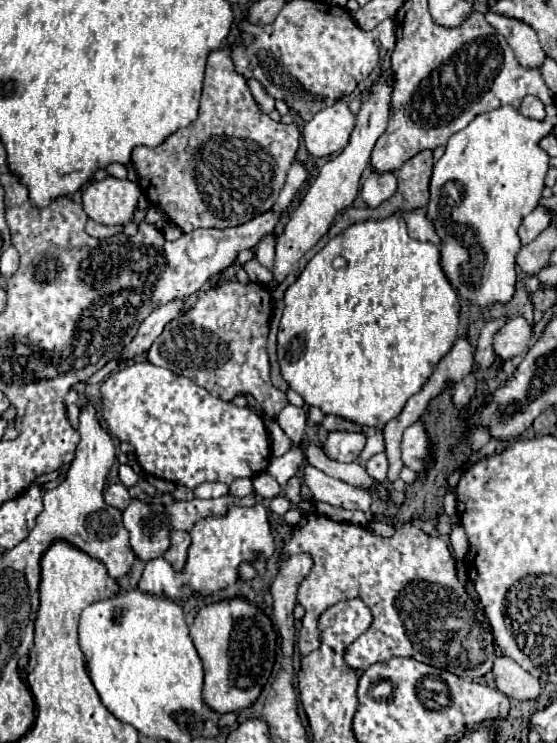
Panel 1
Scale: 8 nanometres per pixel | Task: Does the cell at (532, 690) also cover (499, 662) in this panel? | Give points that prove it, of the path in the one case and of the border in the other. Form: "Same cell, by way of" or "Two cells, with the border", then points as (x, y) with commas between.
Same cell, by way of (517, 674)

